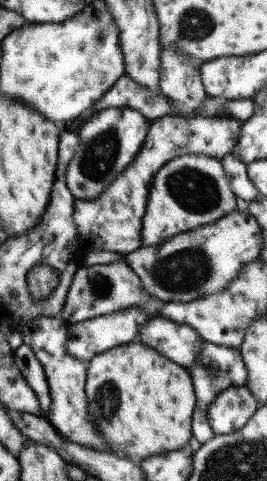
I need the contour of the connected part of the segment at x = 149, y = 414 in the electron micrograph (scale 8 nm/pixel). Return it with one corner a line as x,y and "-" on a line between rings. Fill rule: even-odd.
140,341
96,355
87,365
84,391
92,422
114,449
128,455
146,459
166,454
184,447
193,436
196,396
188,369

